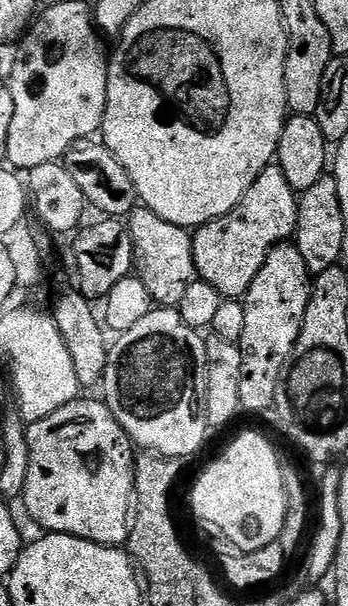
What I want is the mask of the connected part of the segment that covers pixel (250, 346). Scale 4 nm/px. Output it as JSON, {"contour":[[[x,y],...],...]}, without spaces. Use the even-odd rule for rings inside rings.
{"contour":[[[283,243],[274,248],[268,255],[268,259],[264,259],[264,267],[260,267],[260,275],[256,275],[256,279],[252,279],[252,287],[248,287],[246,296],[241,302],[244,309],[245,326],[243,337],[239,339],[237,347],[242,353],[242,374],[240,375],[240,403],[242,409],[245,412],[250,413],[262,413],[265,409],[270,409],[274,405],[274,400],[279,400],[280,397],[280,386],[284,381],[284,370],[290,364],[290,356],[292,351],[296,347],[296,343],[300,339],[300,327],[304,323],[304,311],[308,307],[308,299],[310,298],[310,286],[312,284],[312,275],[308,271],[308,267],[304,263],[304,255],[300,255],[297,244],[294,243]]]}

